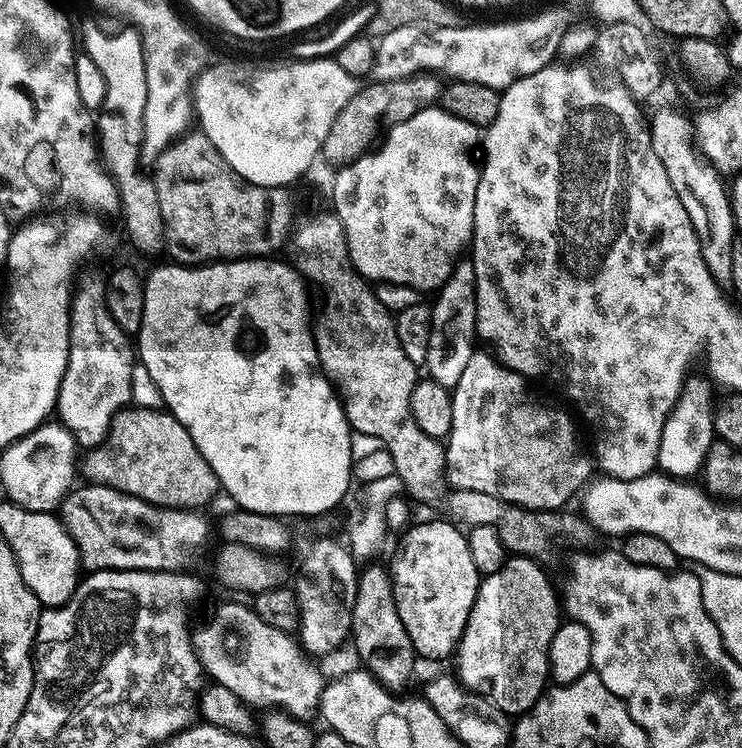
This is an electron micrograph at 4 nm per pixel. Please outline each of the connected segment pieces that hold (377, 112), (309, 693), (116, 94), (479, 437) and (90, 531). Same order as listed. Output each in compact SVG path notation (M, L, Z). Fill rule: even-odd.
M423 71L415 76L406 77L404 80L365 83L368 85L365 88L363 85L357 90L354 98L350 98L350 102L346 102L346 106L338 114L324 143L323 159L333 160L336 166L350 164L353 160L357 160L377 143L381 135L380 123L384 123L384 126L401 124L414 118L414 114L433 107L442 96L440 82L442 80L439 75Z
M247 603L218 605L216 613L200 629L192 632L192 649L200 659L201 669L207 675L209 672L215 683L232 690L249 706L258 704L264 710L278 709L301 718L311 717L311 712L319 707L325 677L322 678L319 670L311 664L313 661L307 658L301 645L291 635L268 626Z
M124 26L124 29L113 30L109 37L96 32L83 33L84 48L90 52L91 56L100 65L100 76L104 79L104 88L108 93L104 96L104 104L109 113L122 118L122 126L126 126L130 143L132 143L132 152L142 152L144 142L144 111L148 105L148 79L146 78L146 66L144 65L144 42L137 31L131 26Z
M478 350L470 358L462 378L452 393L452 425L446 437L444 459L449 473L484 476L482 491L499 496L508 504L533 510L560 510L572 495L593 479L594 464L576 441L576 428L560 408L547 408L528 393L529 381L504 367L487 351Z
M88 482L85 485L85 488L77 487L69 492L58 512L64 521L64 529L78 546L81 565L88 572L107 572L110 568L118 568L122 572L179 572L188 568L186 566L192 551L202 547L208 540L208 520L203 516L203 511L160 508L142 498L134 498L125 492L108 488L105 484Z

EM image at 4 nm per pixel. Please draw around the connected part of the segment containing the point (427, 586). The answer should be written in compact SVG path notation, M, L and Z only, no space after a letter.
M445 520L413 523L403 533L400 557L390 568L398 617L405 626L415 655L428 660L444 660L447 656L449 659L455 653L482 579L474 566L474 558L470 558L467 535L455 523Z

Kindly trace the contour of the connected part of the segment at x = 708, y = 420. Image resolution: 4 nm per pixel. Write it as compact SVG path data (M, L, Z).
M685 379L684 386L680 389L680 397L676 400L672 413L668 415L667 422L662 426L662 438L656 455L659 471L673 478L692 478L695 472L697 475L703 469L710 446L717 439L714 403L712 404L713 385L707 379L692 379Z

